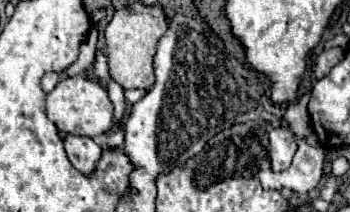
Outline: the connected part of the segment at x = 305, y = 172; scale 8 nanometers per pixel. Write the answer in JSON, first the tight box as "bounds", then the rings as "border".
{"bounds":[258,135,324,193],"border":[[[296,135],[298,151],[294,155],[294,161],[290,169],[286,171],[260,171],[258,177],[266,189],[280,189],[288,187],[296,193],[310,193],[318,187],[322,179],[322,161],[324,161],[324,149],[312,147],[306,143],[304,137]]]}

